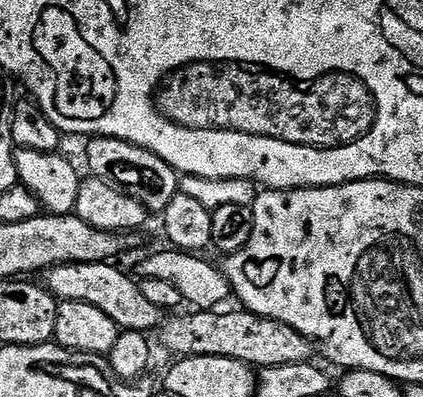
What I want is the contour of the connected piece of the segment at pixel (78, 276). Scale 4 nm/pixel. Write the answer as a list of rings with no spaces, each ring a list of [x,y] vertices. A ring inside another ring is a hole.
[[[105,261],[55,265],[45,274],[44,281],[50,292],[61,300],[92,303],[92,307],[100,307],[100,311],[104,311],[108,319],[116,322],[119,330],[131,329],[144,334],[149,334],[150,329],[157,330],[164,320],[164,311],[145,297],[142,286],[137,280],[133,281],[128,274],[121,273],[116,266],[117,264]]]

